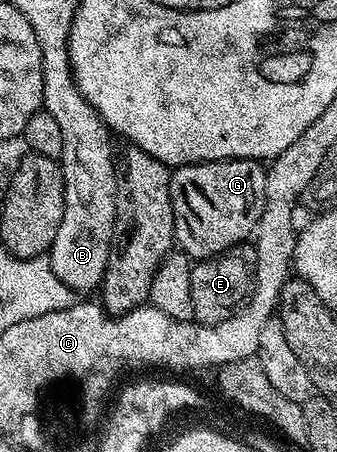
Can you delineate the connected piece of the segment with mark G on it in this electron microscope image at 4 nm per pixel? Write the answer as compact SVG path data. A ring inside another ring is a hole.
M222 159L218 163L187 163L172 171L170 201L174 209L175 242L193 261L231 252L256 230L266 201L265 164L255 159Z

